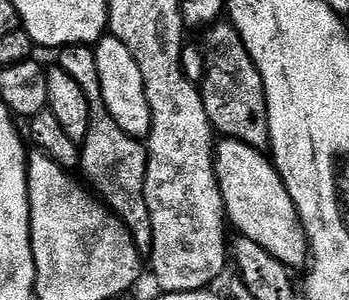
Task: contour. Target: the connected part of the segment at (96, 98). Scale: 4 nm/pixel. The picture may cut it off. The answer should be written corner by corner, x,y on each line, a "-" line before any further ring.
72,44
61,49
57,56
57,67
72,76
76,86
82,88
82,93
86,95
90,103
88,134
80,145
80,172
86,175
85,183
93,189
97,199
105,204
130,231
139,253
149,253
152,246
152,220
148,214
148,202
144,194
145,143
141,139
124,134
124,130
120,130
120,126
116,126
112,114
108,114
108,110
102,107
102,91
100,90
93,47
85,44

